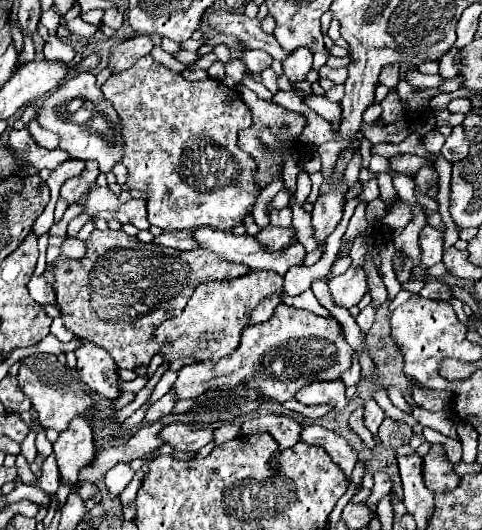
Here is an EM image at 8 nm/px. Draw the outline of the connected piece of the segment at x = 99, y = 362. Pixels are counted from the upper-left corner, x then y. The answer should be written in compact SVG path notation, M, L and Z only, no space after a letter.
M83 341L83 347L77 349L75 355L77 355L77 371L81 379L95 393L109 397L109 399L117 399L121 395L117 365L105 349L89 341Z

